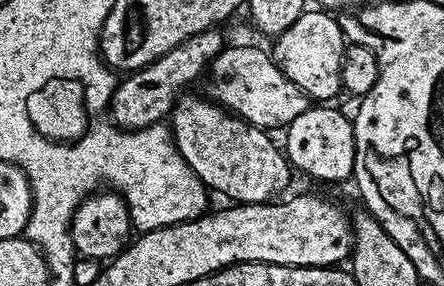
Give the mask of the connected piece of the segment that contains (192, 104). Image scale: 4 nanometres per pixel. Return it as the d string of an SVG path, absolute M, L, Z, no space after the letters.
M186 91L174 102L172 112L172 136L178 153L192 167L192 171L202 180L207 190L223 193L230 197L231 202L251 205L261 201L273 201L278 193L290 181L292 166L283 150L274 146L274 141L269 132L259 129L257 125L249 125L241 117L222 108L221 105L207 99L205 96L197 97L196 94Z

